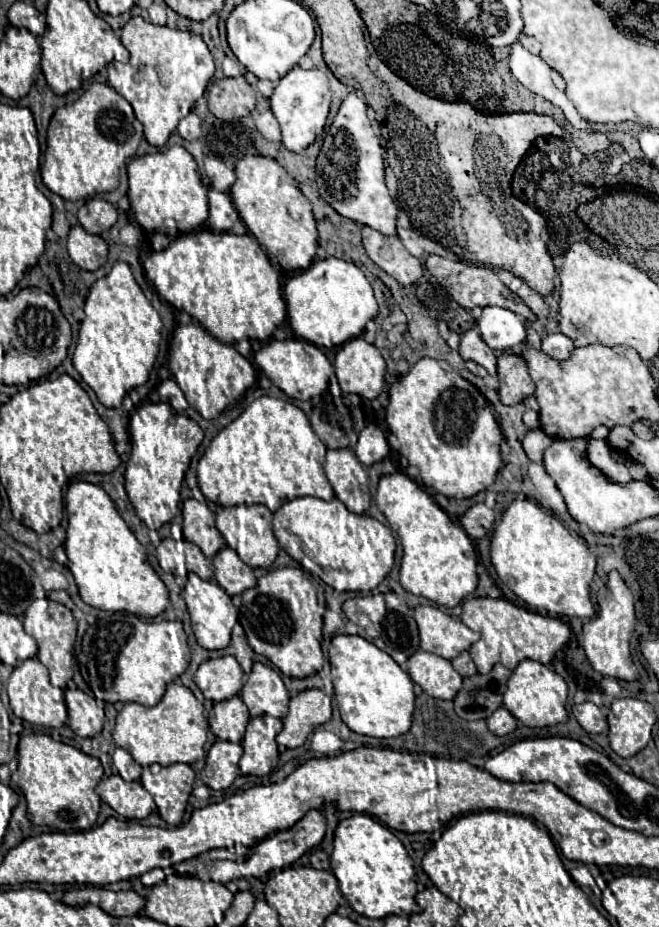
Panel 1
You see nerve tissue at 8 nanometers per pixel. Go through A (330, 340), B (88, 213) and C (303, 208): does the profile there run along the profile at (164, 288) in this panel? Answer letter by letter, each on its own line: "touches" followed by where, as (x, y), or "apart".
A: touches (284, 303)
B: apart
C: touches (261, 247)

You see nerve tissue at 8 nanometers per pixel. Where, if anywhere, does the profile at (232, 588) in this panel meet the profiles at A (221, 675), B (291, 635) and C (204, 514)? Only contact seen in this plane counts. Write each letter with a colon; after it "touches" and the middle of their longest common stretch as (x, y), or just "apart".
A: apart
B: touches (249, 589)
C: touches (217, 551)

